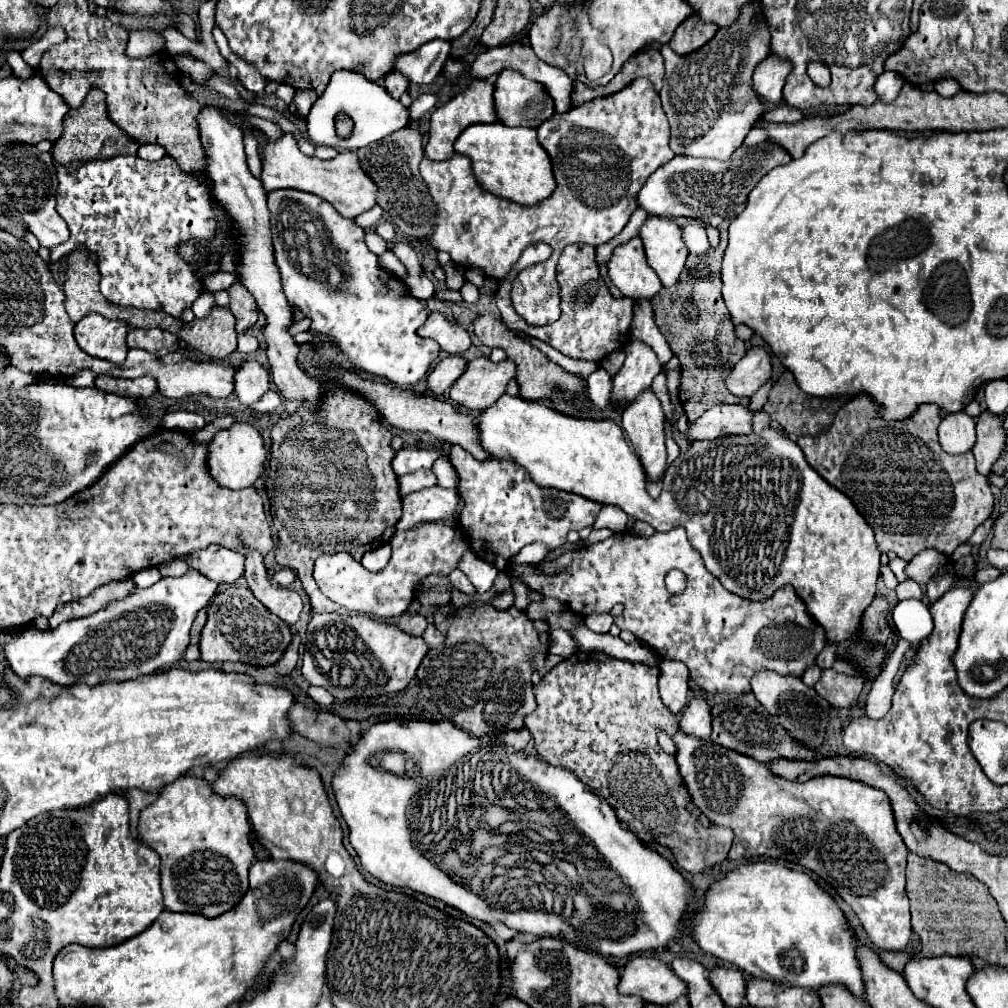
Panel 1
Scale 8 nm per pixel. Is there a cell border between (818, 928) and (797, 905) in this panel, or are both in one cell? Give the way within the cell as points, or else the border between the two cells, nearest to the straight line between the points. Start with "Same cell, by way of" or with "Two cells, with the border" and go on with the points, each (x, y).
Same cell, by way of (820, 927)

